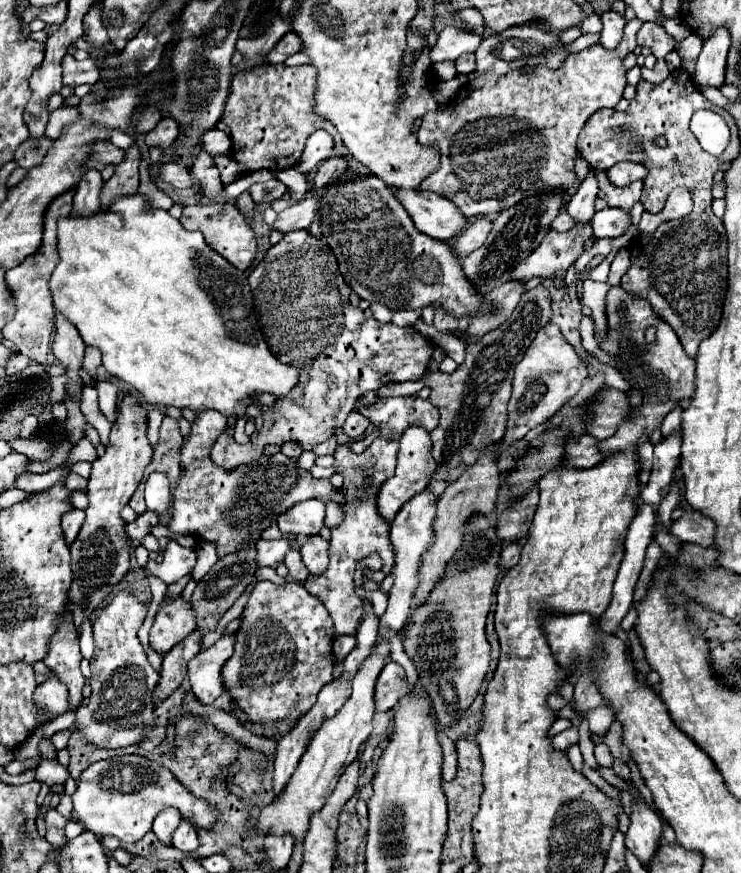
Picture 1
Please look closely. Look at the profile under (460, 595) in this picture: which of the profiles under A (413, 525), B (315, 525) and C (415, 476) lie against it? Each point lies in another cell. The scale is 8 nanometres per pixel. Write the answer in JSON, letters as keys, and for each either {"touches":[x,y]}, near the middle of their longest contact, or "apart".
{"A":{"touches":[408,621]},"B":"apart","C":"apart"}

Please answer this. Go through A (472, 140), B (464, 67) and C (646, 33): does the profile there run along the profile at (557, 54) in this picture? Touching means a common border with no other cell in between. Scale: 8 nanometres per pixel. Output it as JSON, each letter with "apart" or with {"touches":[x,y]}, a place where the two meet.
{"A":{"touches":[519,68]},"B":{"touches":[474,66]},"C":"apart"}

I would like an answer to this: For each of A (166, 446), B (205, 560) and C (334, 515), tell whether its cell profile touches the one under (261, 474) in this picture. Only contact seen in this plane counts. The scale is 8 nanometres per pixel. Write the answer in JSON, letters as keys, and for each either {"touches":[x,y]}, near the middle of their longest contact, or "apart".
{"A":{"touches":[179,463]},"B":{"touches":[214,544]},"C":{"touches":[333,501]}}

